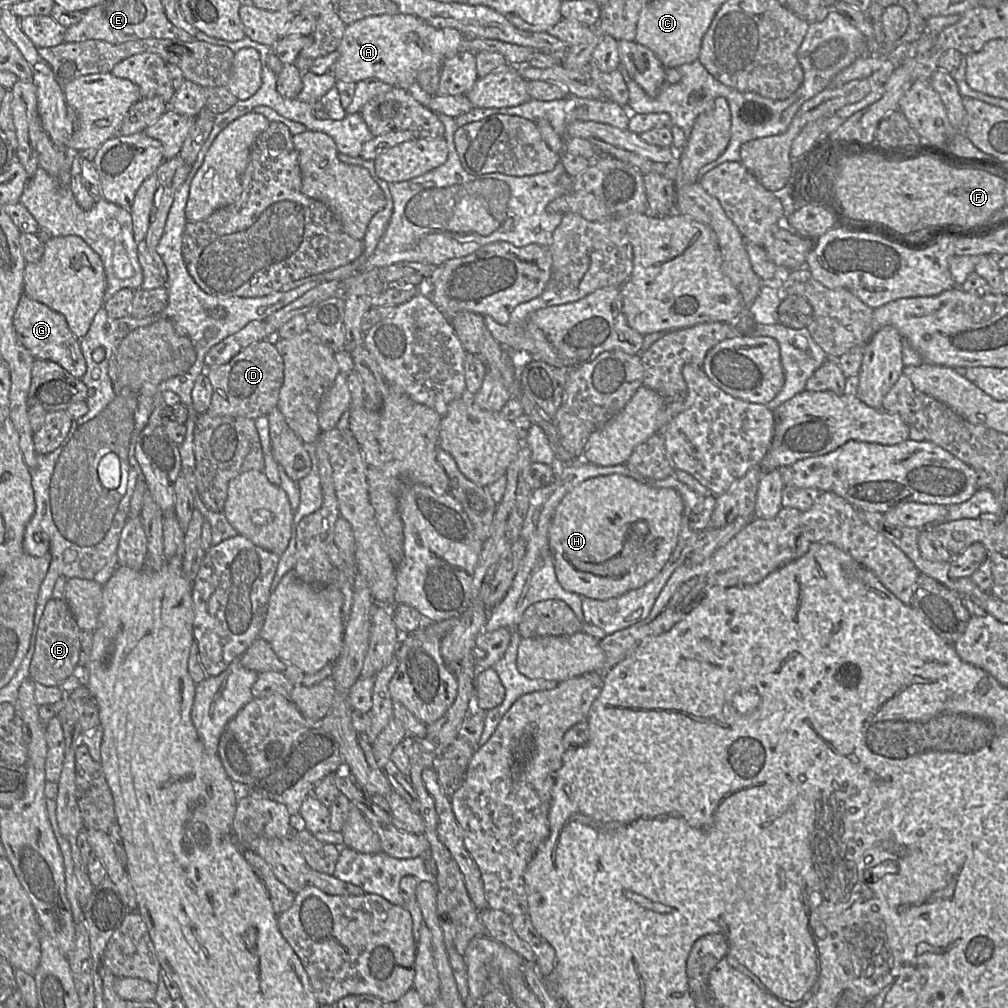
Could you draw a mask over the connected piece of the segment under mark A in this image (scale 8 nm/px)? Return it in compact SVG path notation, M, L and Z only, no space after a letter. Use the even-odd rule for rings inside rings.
M400 12L394 15L382 14L382 15L368 16L346 26L341 42L338 48L336 49L339 53L339 57L337 61L332 65L329 73L331 73L336 78L336 80L342 80L345 82L356 83L360 80L364 80L367 78L376 78L384 83L390 84L393 87L408 89L409 86L416 81L416 77L420 71L433 67L442 67L443 63L447 59L453 57L461 49L466 48L466 41L467 41L467 37L457 29L451 27L435 28L430 24L428 24L427 22L425 22L424 20L414 15L403 14Z

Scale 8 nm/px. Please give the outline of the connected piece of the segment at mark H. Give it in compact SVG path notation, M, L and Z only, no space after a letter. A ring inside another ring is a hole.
M620 474L598 476L582 482L561 500L550 523L549 546L553 557L557 580L565 590L576 593L581 597L588 597L596 600L615 598L630 590L641 588L661 571L673 552L681 527L683 510L684 504L680 494L671 488L655 488Z

